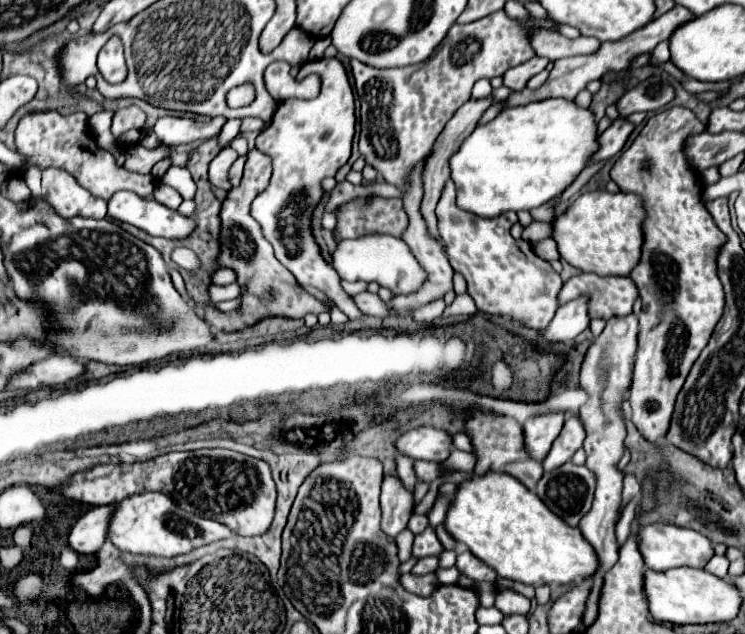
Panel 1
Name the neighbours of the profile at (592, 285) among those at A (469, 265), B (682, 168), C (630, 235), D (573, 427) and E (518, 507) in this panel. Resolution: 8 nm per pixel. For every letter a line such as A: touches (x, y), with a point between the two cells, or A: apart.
A: touches (557, 295)
B: touches (635, 285)
C: touches (603, 275)
D: apart
E: apart

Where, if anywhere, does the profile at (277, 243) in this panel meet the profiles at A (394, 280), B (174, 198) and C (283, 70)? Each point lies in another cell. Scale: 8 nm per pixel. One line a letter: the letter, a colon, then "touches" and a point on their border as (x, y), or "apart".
A: touches (336, 272)
B: apart
C: touches (303, 78)

